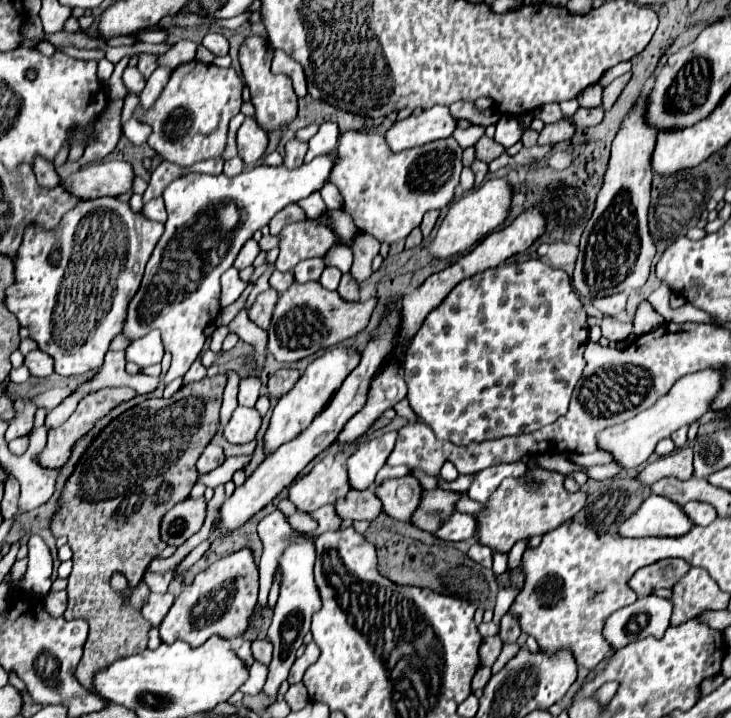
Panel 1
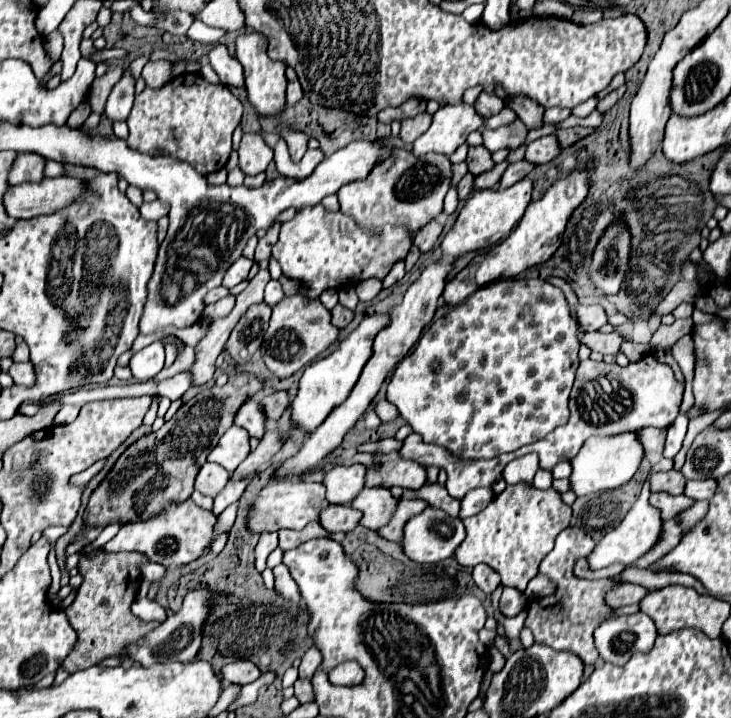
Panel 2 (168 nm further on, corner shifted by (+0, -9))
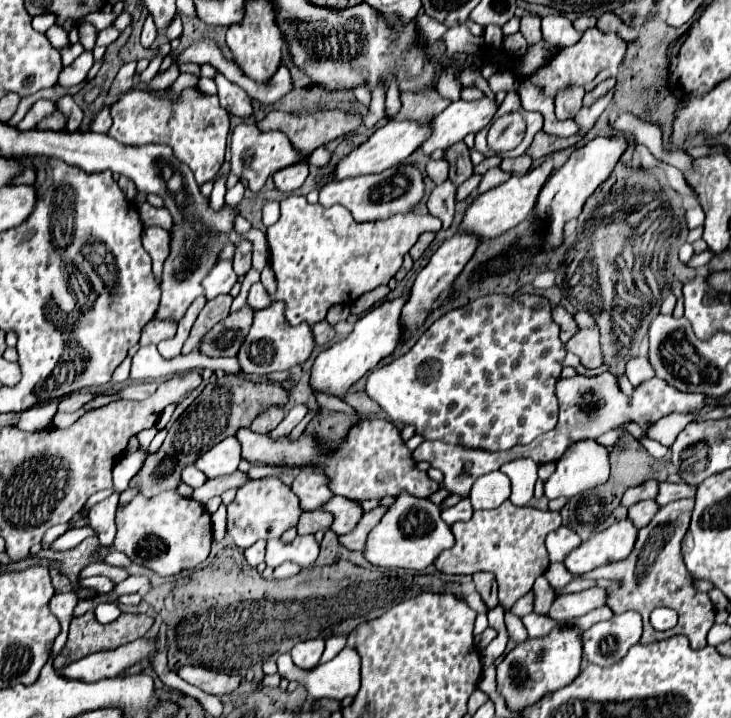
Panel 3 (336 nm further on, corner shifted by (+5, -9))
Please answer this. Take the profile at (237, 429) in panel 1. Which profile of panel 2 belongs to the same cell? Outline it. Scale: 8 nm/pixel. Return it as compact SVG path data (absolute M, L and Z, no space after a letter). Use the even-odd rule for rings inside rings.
M231 425L227 433L219 439L217 447L209 453L207 461L223 465L229 473L237 469L237 465L249 455L249 433L237 425Z

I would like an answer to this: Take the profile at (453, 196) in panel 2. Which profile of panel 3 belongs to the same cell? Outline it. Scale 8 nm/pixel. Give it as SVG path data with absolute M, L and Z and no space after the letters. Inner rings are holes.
M288 195L284 201L280 201L282 217L278 223L268 227L268 245L270 245L270 267L276 273L276 293L270 295L272 301L282 301L286 305L284 317L290 325L308 323L310 327L320 323L328 309L332 305L352 305L360 295L380 287L388 285L388 281L396 275L396 271L402 265L404 255L412 249L412 245L418 241L418 237L426 231L440 231L440 221L428 215L428 221L420 221L420 213L408 211L408 213L396 213L388 219L380 221L368 221L368 223L356 223L348 209L342 205L322 207L322 205L308 205L304 197L300 195Z

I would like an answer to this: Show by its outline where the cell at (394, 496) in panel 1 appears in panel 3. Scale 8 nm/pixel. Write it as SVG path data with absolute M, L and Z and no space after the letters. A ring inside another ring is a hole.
M332 497L320 509L334 515L330 531L334 531L336 535L344 535L344 533L352 531L356 527L356 521L360 521L360 513L362 513L362 509L360 509L360 505L356 505L356 501L344 501L344 497Z

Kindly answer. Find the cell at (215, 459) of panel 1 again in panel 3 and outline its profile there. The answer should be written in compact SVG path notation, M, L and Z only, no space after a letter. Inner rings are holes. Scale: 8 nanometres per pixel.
M188 465L188 467L182 469L182 483L186 483L186 485L190 485L190 487L196 489L196 487L200 487L204 481L206 481L204 473L200 473L194 465Z

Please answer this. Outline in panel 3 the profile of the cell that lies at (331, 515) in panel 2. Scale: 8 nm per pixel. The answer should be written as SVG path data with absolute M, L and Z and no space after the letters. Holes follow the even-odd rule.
M316 509L316 511L306 511L300 515L296 523L296 531L298 535L310 535L316 531L326 531L328 525L332 525L332 515Z

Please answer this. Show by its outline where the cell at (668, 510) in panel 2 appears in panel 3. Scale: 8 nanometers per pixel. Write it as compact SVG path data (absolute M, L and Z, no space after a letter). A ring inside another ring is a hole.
M640 501L628 509L628 519L640 529L640 527L648 525L648 521L654 517L656 511L658 511L656 501Z

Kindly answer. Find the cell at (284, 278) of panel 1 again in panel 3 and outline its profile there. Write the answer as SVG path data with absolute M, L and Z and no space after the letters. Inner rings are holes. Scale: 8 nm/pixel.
M254 283L254 285L250 287L250 293L248 293L248 301L246 301L246 305L248 305L250 309L254 309L254 311L260 311L260 309L268 307L270 303L272 303L272 301L270 301L270 295L266 293L264 285Z

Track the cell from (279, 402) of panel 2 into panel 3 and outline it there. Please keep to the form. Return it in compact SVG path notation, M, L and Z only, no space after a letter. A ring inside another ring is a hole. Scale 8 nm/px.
M268 409L268 413L262 413L262 415L250 425L250 429L252 429L254 433L266 435L266 433L270 433L272 429L276 429L282 419L284 419L284 411L282 411L282 409Z

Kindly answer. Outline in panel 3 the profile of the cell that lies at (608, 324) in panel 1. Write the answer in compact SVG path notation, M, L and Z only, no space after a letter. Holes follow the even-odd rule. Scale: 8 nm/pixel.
M596 325L578 329L572 339L566 343L566 351L572 351L580 357L580 363L586 369L596 369L602 365L602 353L600 353L600 331Z

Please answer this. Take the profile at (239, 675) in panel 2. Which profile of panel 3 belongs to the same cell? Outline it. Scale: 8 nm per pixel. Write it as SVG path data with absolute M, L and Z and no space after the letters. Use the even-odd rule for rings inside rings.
M192 665L178 667L176 675L182 677L186 683L196 685L204 693L212 693L212 695L230 693L240 685L240 677L228 677L228 675L212 673L210 669L200 669L200 667L192 667Z

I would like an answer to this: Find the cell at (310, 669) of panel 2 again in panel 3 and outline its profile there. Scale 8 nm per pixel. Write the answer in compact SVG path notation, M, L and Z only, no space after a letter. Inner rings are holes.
M310 639L310 641L304 641L304 643L298 643L294 649L292 649L292 661L296 667L300 669L312 669L318 665L320 657L324 653L324 639Z

